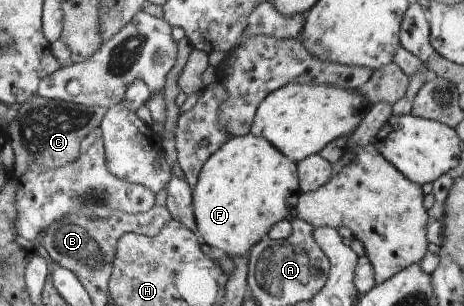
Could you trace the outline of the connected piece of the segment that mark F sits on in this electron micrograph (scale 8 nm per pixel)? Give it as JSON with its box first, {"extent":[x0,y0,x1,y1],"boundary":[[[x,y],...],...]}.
{"extent":[193,136,299,257],"boundary":[[[233,136],[202,168],[193,189],[196,233],[208,251],[243,257],[268,236],[279,221],[290,219],[299,202],[297,165],[263,137]]]}

